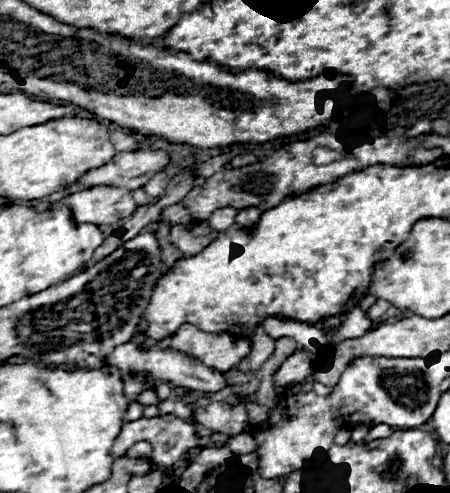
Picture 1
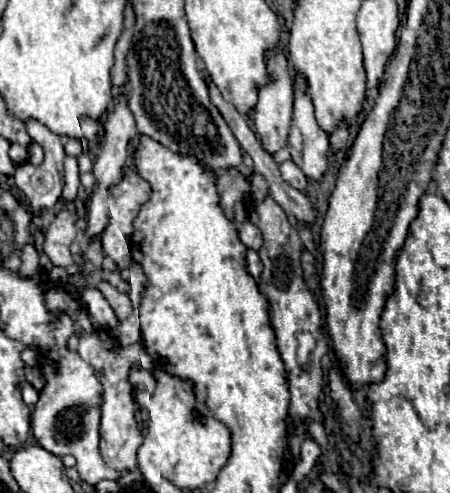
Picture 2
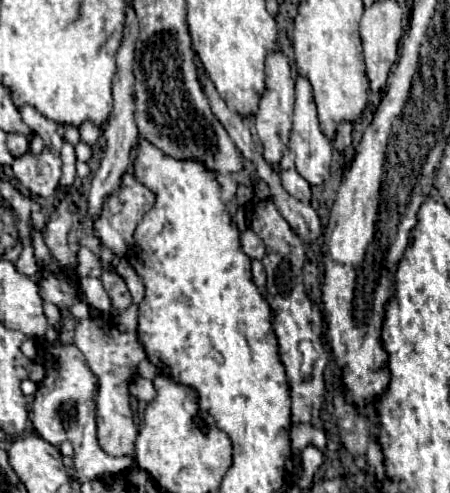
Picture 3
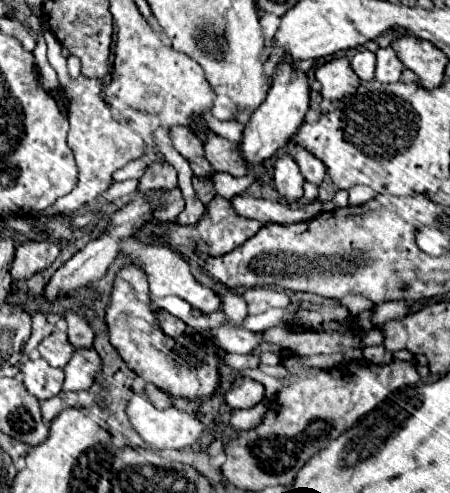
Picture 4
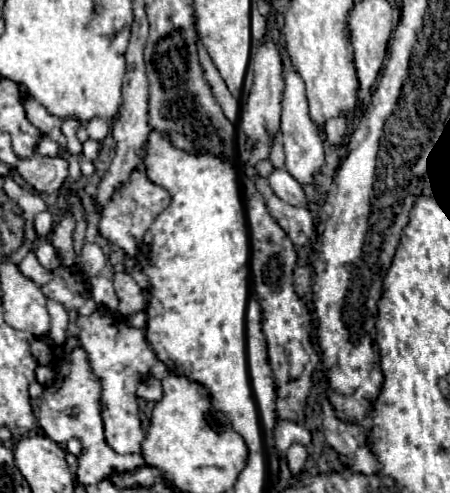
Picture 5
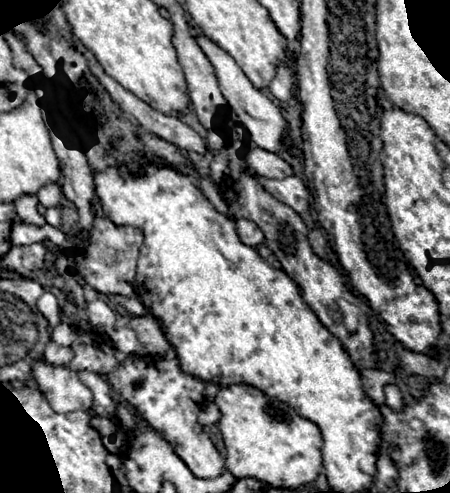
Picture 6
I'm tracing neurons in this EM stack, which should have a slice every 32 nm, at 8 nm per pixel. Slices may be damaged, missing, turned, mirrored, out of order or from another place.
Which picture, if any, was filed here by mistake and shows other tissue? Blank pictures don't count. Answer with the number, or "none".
4

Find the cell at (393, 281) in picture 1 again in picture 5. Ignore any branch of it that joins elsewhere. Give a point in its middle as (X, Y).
(191, 443)

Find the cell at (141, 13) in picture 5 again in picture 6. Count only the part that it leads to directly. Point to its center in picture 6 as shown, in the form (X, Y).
(78, 186)

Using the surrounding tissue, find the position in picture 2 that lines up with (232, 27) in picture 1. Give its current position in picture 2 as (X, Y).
(441, 264)

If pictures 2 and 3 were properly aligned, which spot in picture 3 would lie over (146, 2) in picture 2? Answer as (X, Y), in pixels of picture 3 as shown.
(148, 12)

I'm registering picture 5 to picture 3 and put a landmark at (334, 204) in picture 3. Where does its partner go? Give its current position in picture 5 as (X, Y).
(325, 204)

